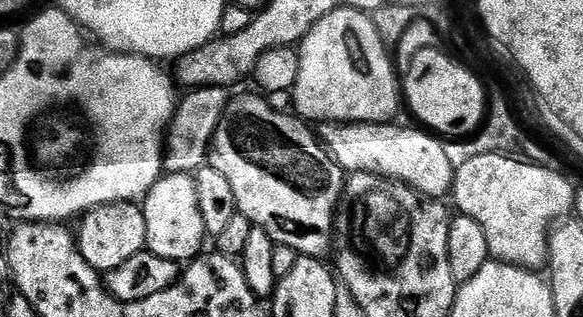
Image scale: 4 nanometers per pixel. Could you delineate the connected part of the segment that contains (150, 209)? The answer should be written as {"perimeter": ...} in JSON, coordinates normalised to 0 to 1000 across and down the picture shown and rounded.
{"perimeter":[[[285,546],[273,558],[269,577],[247,612],[242,653],[256,795],[307,830],[324,830],[348,795],[346,770],[357,760],[357,738],[350,716],[350,678],[343,678],[343,628],[328,549]]]}

